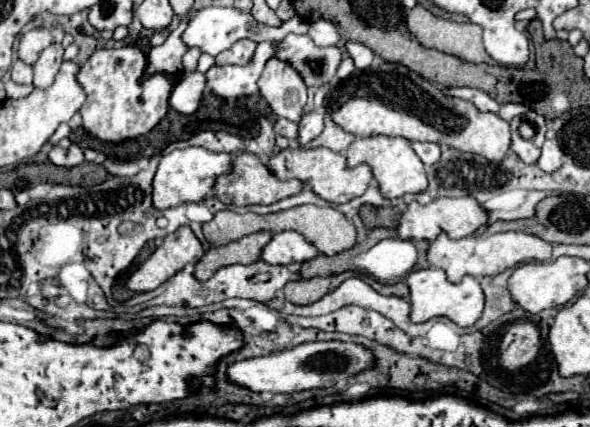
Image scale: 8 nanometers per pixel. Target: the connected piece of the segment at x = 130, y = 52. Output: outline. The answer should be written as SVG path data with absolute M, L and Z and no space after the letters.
M136 45L96 51L82 65L78 81L88 95L80 109L84 129L102 141L124 141L146 135L168 113L172 85L162 73L146 73L146 55Z

